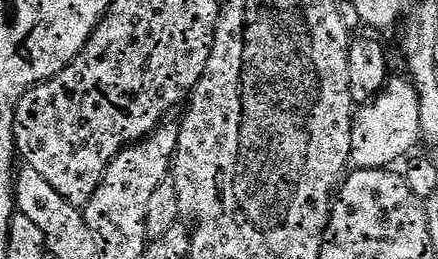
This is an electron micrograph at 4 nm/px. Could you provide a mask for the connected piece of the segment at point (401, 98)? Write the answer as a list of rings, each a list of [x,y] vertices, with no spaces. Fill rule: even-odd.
[[[407,76],[396,77],[377,95],[376,101],[370,102],[361,113],[359,110],[359,112],[355,114],[352,123],[350,157],[357,169],[387,169],[395,166],[395,161],[400,161],[405,156],[404,161],[405,158],[412,153],[410,152],[411,149],[418,143],[420,145],[421,141],[422,138],[419,127],[419,93]]]

